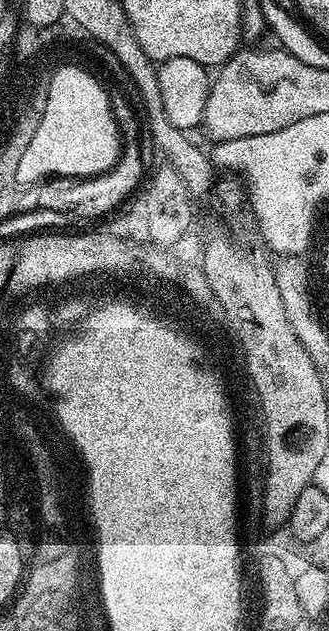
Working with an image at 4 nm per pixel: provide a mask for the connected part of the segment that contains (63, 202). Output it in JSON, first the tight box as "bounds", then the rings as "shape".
{"bounds":[49,92,145,220],"shape":[[[116,92],[110,93],[109,103],[113,109],[113,118],[117,121],[118,131],[124,139],[121,152],[117,156],[117,163],[110,170],[104,170],[102,174],[94,174],[88,178],[56,177],[54,186],[49,186],[49,194],[53,194],[55,207],[62,215],[89,213],[91,217],[97,218],[96,220],[104,219],[112,215],[118,209],[116,206],[141,182],[141,173],[145,170],[145,158],[141,155],[143,126],[139,121],[138,111],[136,114],[132,104]]]}

